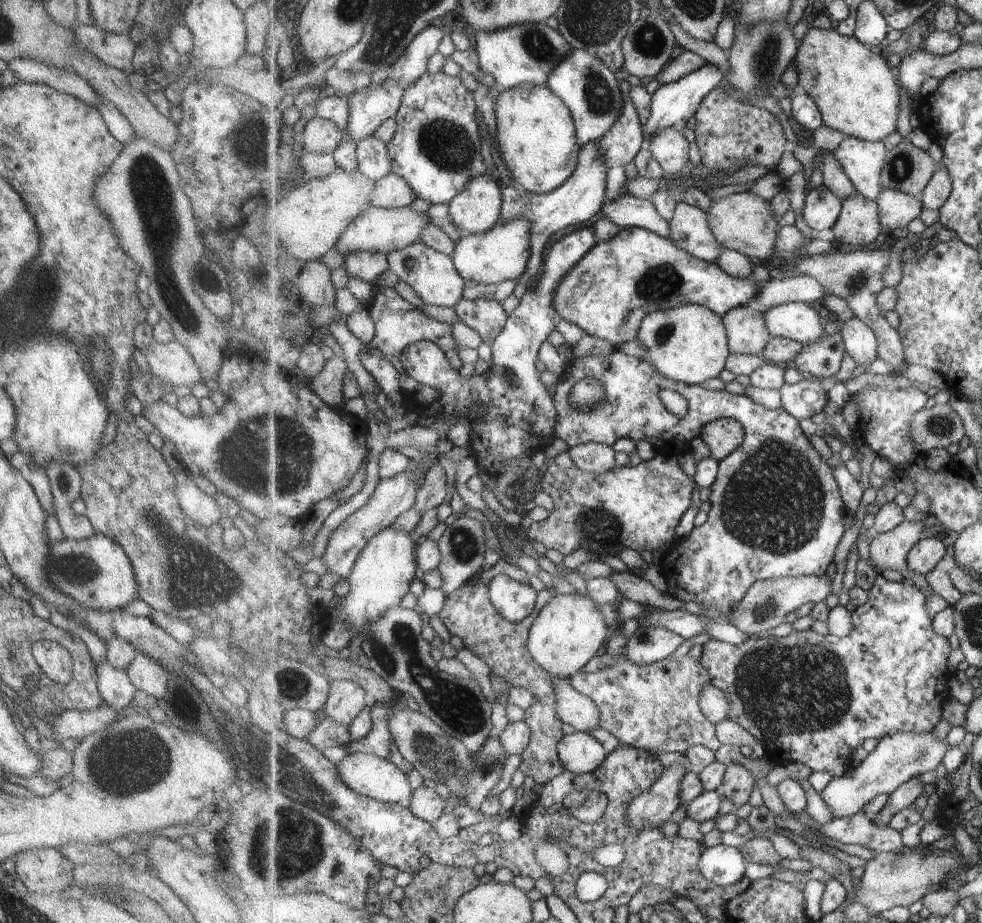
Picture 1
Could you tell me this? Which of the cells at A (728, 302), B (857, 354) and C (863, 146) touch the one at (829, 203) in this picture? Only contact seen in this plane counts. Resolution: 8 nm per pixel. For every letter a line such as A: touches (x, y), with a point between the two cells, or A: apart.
A: apart
B: apart
C: apart

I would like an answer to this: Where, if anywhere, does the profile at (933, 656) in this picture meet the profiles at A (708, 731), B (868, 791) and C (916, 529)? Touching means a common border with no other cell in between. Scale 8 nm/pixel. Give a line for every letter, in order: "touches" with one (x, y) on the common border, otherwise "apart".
A: touches (707, 670)
B: touches (905, 732)
C: touches (916, 585)

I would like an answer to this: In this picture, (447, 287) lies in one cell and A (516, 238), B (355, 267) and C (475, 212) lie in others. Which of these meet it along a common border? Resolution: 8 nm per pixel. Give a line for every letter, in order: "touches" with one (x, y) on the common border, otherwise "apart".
A: touches (457, 269)
B: touches (388, 261)
C: apart

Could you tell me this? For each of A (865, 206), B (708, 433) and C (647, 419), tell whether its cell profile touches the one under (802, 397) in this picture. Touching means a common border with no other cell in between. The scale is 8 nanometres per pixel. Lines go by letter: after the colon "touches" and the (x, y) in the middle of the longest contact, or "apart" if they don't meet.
A: apart
B: apart
C: touches (790, 413)

